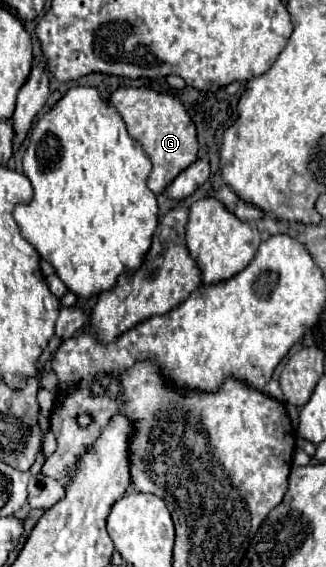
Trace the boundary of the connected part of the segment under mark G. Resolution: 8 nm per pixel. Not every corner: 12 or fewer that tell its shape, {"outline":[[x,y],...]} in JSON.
{"outline":[[121,87],[109,105],[153,163],[163,193],[197,159],[195,123],[177,97]]}

